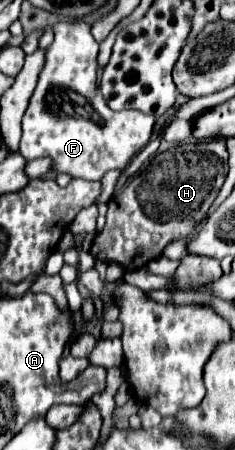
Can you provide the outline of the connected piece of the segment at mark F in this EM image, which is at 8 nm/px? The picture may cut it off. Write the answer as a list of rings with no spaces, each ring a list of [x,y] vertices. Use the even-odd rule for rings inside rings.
[[[84,20],[58,22],[52,30],[54,42],[46,48],[46,64],[22,120],[20,154],[26,160],[52,158],[56,174],[68,172],[74,178],[100,180],[108,170],[124,170],[132,156],[148,144],[154,116],[138,110],[114,112],[106,106],[96,86],[98,44]]]

